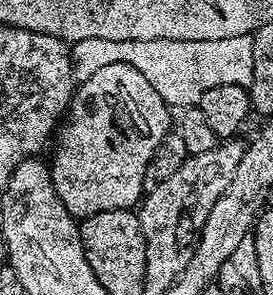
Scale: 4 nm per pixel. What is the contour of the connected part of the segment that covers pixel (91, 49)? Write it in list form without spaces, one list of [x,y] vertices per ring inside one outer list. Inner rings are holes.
[[[251,35],[225,37],[221,41],[105,41],[105,37],[89,37],[70,44],[71,67],[79,83],[89,81],[93,73],[108,65],[128,63],[137,69],[161,93],[168,108],[194,107],[209,89],[216,85],[241,85],[250,88],[253,81],[253,38]],[[176,107],[176,108],[175,108]]]

